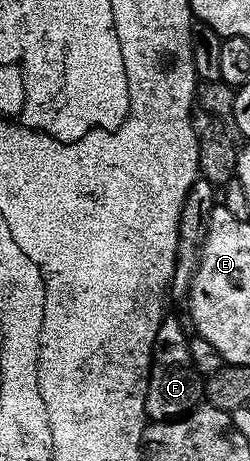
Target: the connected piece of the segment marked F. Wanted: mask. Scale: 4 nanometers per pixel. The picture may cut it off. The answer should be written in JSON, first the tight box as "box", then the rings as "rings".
{"box":[146,315,203,422],"rings":[[[173,315],[162,321],[153,344],[153,358],[149,368],[149,386],[146,395],[146,411],[150,422],[176,421],[192,413],[203,401],[203,373],[193,362],[189,350],[189,337],[181,326],[181,321]]]}

